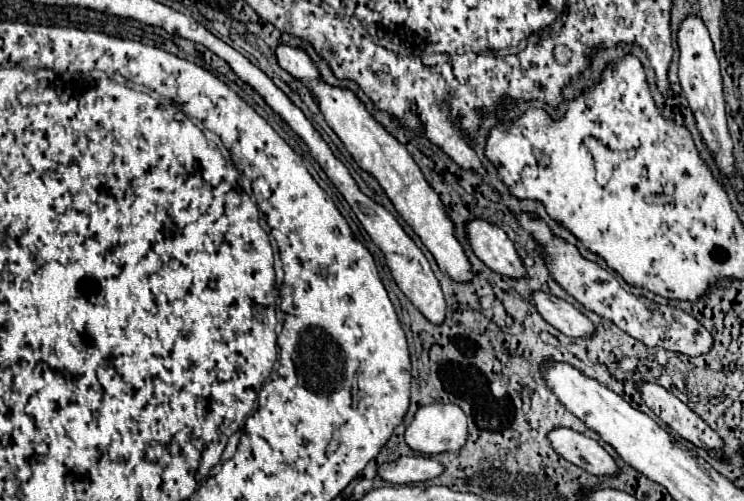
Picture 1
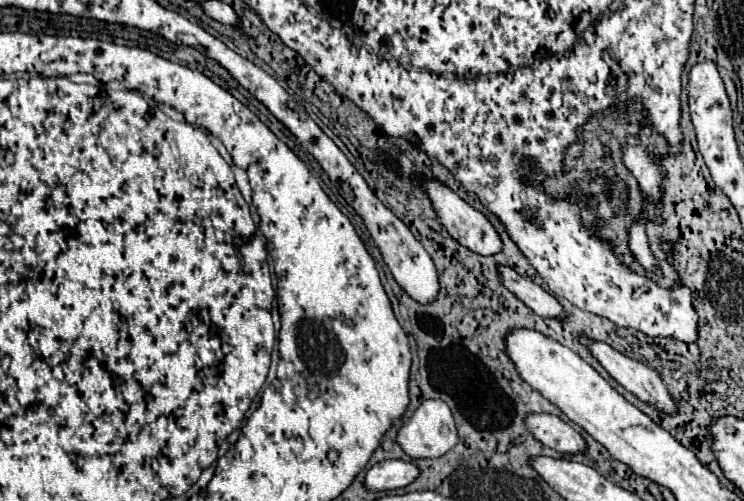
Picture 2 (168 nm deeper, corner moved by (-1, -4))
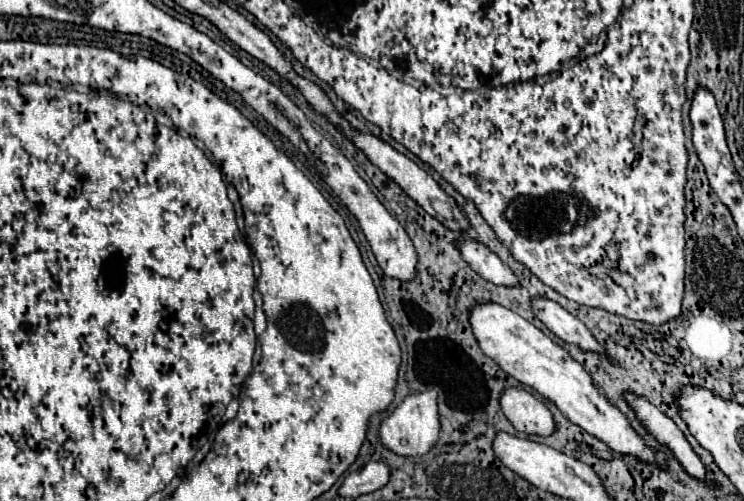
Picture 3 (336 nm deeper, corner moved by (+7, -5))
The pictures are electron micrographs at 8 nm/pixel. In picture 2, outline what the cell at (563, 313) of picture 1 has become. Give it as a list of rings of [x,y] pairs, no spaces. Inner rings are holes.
[[[500,266],[498,268],[504,286],[516,296],[520,298],[530,310],[534,310],[538,316],[542,318],[556,318],[556,320],[564,320],[566,312],[562,308],[562,304],[544,288],[540,288],[538,284],[534,284],[528,278],[522,278],[520,274],[516,274],[512,268]]]

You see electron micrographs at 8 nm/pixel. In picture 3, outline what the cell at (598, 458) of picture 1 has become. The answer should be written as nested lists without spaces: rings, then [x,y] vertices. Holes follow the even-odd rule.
[[[506,387],[500,395],[500,407],[516,431],[550,435],[556,429],[552,413],[526,389]]]

